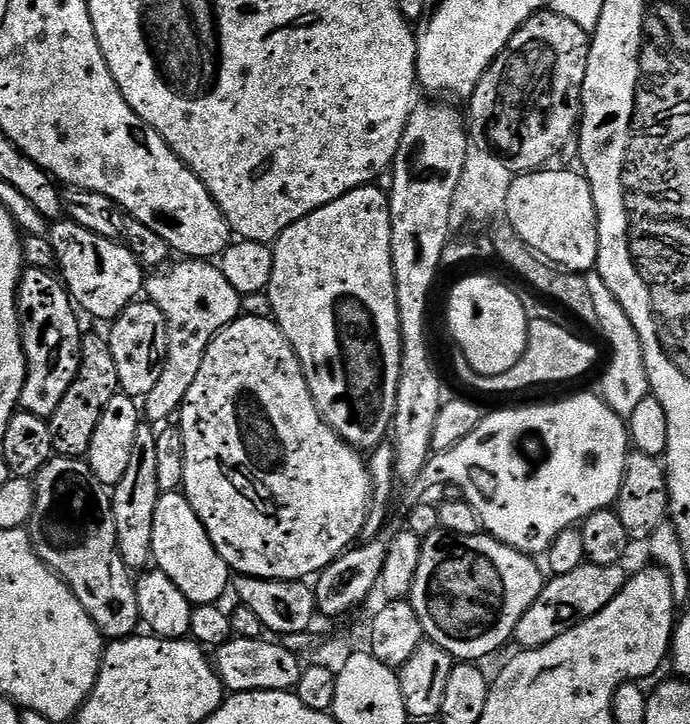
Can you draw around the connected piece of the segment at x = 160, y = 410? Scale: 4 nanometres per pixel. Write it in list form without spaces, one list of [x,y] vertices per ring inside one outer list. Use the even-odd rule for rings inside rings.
[[[187,258],[181,259],[179,262],[181,264],[173,263],[171,266],[165,267],[163,270],[157,271],[155,274],[149,275],[147,277],[147,280],[146,280],[146,296],[147,296],[147,299],[151,300],[153,304],[156,304],[158,306],[158,310],[162,310],[162,314],[164,315],[164,317],[166,318],[166,322],[168,323],[168,360],[164,364],[164,369],[162,370],[162,378],[158,378],[158,386],[154,386],[154,390],[150,390],[150,394],[146,397],[143,397],[143,400],[142,400],[143,415],[145,417],[147,417],[147,419],[148,419],[148,416],[149,416],[149,418],[152,419],[153,422],[156,423],[156,424],[161,423],[160,425],[163,425],[165,422],[168,422],[168,421],[163,422],[163,420],[168,420],[168,419],[171,418],[171,416],[172,416],[172,419],[173,419],[173,417],[175,417],[177,415],[177,413],[179,413],[180,405],[183,404],[184,399],[186,398],[186,390],[190,390],[190,386],[194,386],[194,378],[198,378],[198,369],[202,366],[202,358],[206,358],[206,350],[210,346],[210,342],[212,341],[212,339],[214,339],[216,337],[216,335],[218,335],[219,332],[221,332],[222,329],[224,329],[224,327],[227,326],[227,324],[232,324],[241,315],[241,312],[242,312],[242,297],[241,297],[240,293],[236,292],[234,290],[234,286],[230,286],[230,282],[226,282],[226,274],[222,274],[222,270],[215,263],[212,263],[212,262],[209,262],[209,261],[206,261],[206,260],[190,260],[190,259],[187,259]]]

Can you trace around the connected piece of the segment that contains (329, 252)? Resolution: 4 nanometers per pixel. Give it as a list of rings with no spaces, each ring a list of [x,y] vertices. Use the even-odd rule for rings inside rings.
[[[365,186],[350,190],[346,194],[342,194],[342,198],[314,210],[309,216],[294,222],[294,226],[287,228],[274,242],[272,248],[274,270],[266,289],[272,307],[272,319],[283,330],[285,338],[292,343],[292,348],[296,352],[297,358],[300,359],[308,389],[314,398],[314,406],[320,411],[323,420],[344,439],[344,442],[357,450],[377,448],[379,444],[385,443],[389,439],[392,419],[396,417],[396,399],[398,398],[402,342],[404,341],[400,337],[400,311],[398,310],[396,279],[394,278],[392,247],[390,246],[392,219],[388,205],[389,193],[385,189],[383,192],[382,189],[376,187],[380,186]]]

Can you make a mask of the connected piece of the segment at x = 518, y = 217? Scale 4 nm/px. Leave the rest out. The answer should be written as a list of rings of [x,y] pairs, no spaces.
[[[548,171],[525,172],[513,179],[503,211],[506,223],[549,264],[587,274],[595,269],[598,258],[598,214],[592,185],[579,171]]]

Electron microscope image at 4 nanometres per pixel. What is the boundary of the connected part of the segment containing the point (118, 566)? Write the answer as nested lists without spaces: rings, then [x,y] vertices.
[[[75,456],[52,457],[52,461],[37,472],[34,477],[36,486],[36,510],[30,521],[32,547],[44,559],[44,563],[71,588],[72,593],[82,602],[82,606],[96,627],[109,641],[124,640],[141,627],[138,610],[138,594],[133,573],[126,566],[118,546],[118,526],[114,522],[113,493],[109,485],[103,484],[88,465],[87,459]]]

